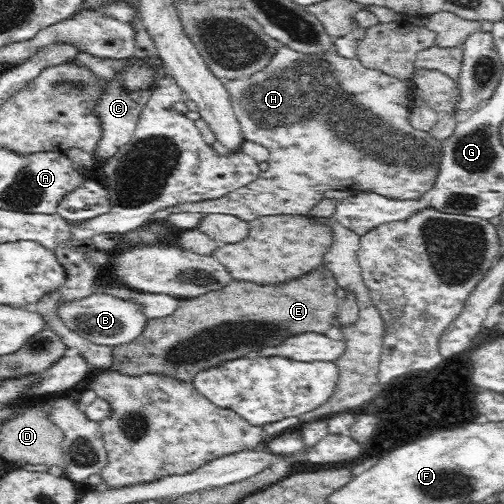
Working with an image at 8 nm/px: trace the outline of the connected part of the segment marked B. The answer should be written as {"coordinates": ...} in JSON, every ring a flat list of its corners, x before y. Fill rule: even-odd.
{"coordinates":[[96,292,90,296,68,297,67,299,61,297,52,309,68,329,94,344,111,347,134,340,142,332,147,322,141,314,141,307,138,304]]}

